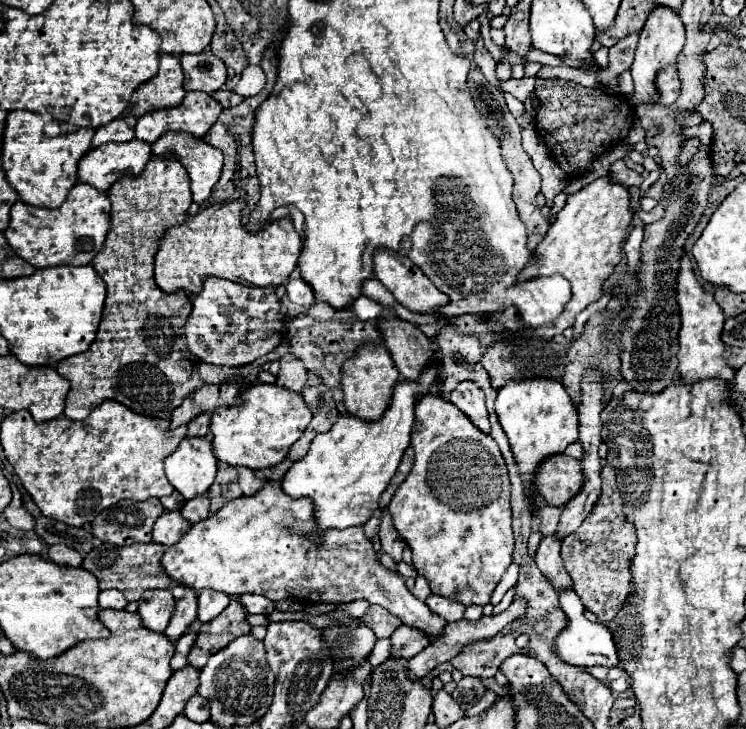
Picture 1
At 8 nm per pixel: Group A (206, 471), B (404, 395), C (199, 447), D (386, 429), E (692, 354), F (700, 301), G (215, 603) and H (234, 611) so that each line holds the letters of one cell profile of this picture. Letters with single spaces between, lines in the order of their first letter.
A C
B D
E F
G
H

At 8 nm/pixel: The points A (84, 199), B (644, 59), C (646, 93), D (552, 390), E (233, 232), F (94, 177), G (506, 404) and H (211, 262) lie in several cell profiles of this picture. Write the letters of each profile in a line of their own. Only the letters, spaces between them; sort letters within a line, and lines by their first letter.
A
B C
D G
E H
F

